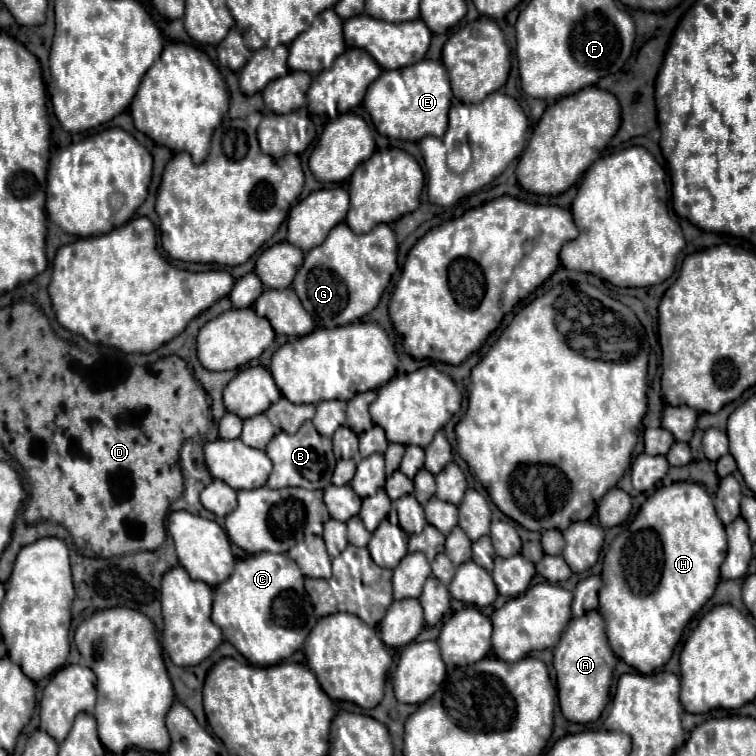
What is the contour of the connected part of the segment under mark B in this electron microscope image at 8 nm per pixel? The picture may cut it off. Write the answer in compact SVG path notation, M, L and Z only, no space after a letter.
M304 422L296 434L276 434L266 448L274 470L268 478L268 488L286 488L286 486L302 486L308 490L324 490L332 482L332 472L336 468L336 458L332 452L332 440L316 434L312 422Z

